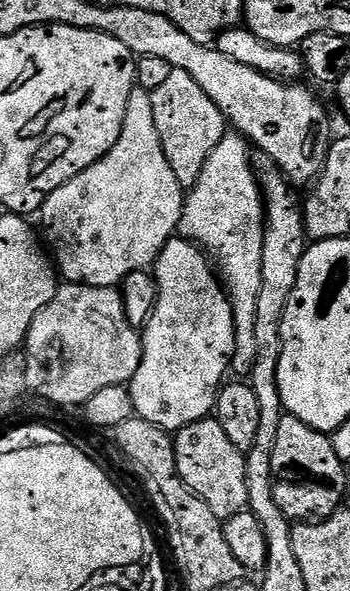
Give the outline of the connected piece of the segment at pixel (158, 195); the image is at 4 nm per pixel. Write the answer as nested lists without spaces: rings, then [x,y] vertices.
[[[135,89],[129,92],[129,104],[125,104],[125,124],[121,124],[121,136],[117,140],[117,144],[113,144],[113,148],[109,148],[109,152],[101,160],[97,160],[89,168],[85,168],[85,172],[81,172],[77,176],[73,176],[73,180],[69,180],[61,188],[57,188],[57,192],[53,192],[45,200],[41,211],[41,219],[43,218],[43,230],[47,233],[45,236],[46,245],[51,245],[50,253],[53,255],[54,265],[57,267],[58,273],[66,279],[68,283],[76,286],[113,286],[118,287],[124,280],[125,276],[129,276],[138,270],[146,270],[154,267],[155,259],[158,258],[161,248],[170,238],[176,237],[179,221],[183,215],[183,204],[185,201],[185,187],[177,180],[177,176],[173,176],[173,168],[169,168],[169,160],[165,160],[165,148],[161,148],[161,136],[157,132],[157,124],[153,120],[153,100],[151,99],[151,91]]]

